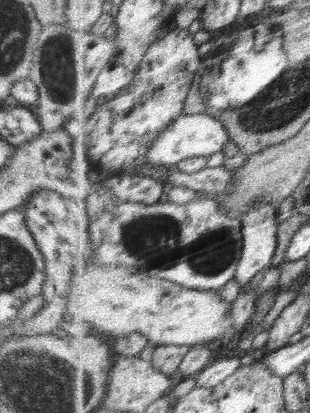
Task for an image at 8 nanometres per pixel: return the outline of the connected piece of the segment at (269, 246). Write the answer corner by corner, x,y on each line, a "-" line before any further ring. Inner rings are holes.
271,202
259,204
245,214
245,257
241,257
236,278
243,287
262,270
269,269
279,246
278,208

